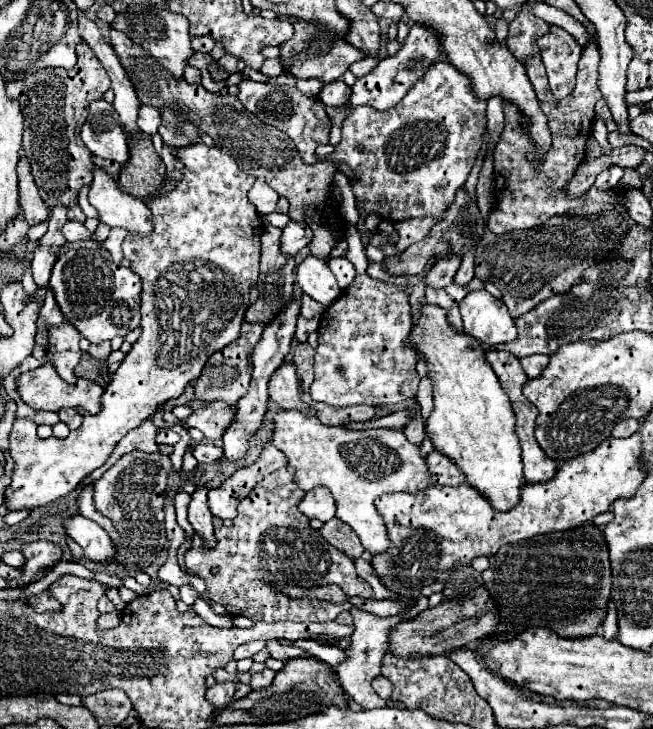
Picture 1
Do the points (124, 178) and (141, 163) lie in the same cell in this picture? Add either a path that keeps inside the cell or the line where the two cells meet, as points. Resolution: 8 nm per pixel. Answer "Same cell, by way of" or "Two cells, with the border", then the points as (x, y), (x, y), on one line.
Same cell, by way of (137, 177)

